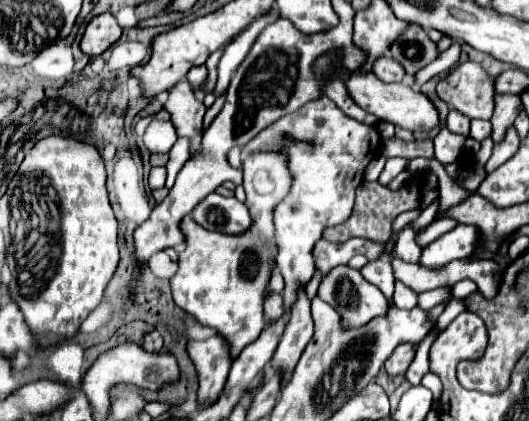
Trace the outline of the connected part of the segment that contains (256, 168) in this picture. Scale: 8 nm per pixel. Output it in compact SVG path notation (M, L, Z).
M275 151L249 155L243 161L243 187L247 193L247 207L249 207L251 217L253 217L253 231L251 233L231 237L231 235L225 235L219 231L205 231L191 217L185 217L181 221L181 231L185 233L185 251L179 253L179 271L171 279L173 299L175 299L177 307L191 313L201 325L217 331L217 335L227 343L231 359L237 359L237 355L243 351L243 347L253 343L265 327L263 289L267 287L267 281L271 277L273 257L275 257L273 209L287 195L289 183L291 183L291 179L289 179L289 169L285 167L285 155L275 153Z

